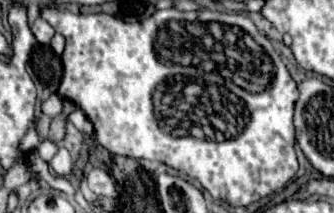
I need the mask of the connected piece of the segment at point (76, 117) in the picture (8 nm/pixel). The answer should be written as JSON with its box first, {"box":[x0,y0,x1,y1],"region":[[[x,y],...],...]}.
{"box":[67,108,93,134],"region":[[[79,108],[73,110],[73,112],[67,116],[67,120],[71,120],[71,122],[75,124],[75,128],[81,130],[81,132],[85,132],[85,134],[91,134],[91,132],[93,132],[93,124],[87,120],[87,116],[85,116]]]}

